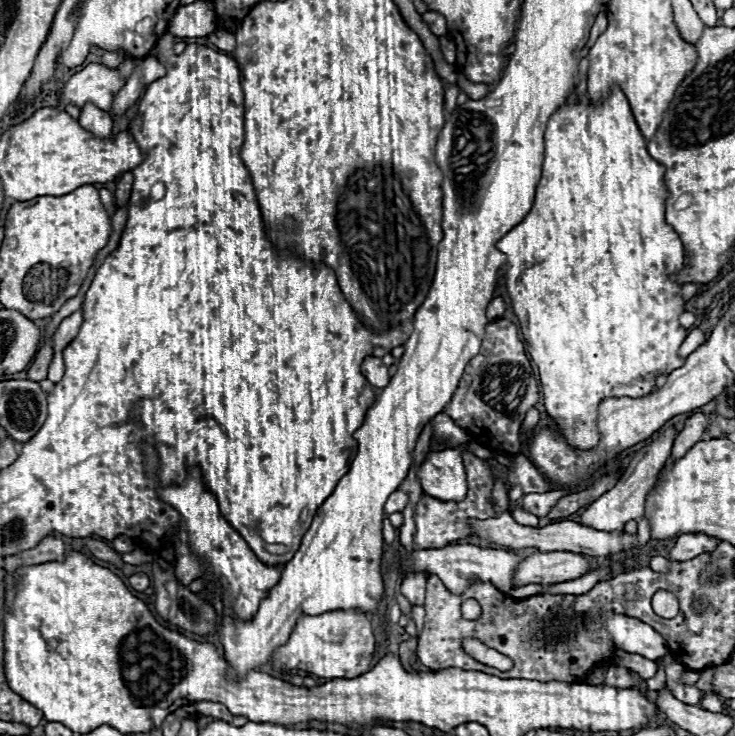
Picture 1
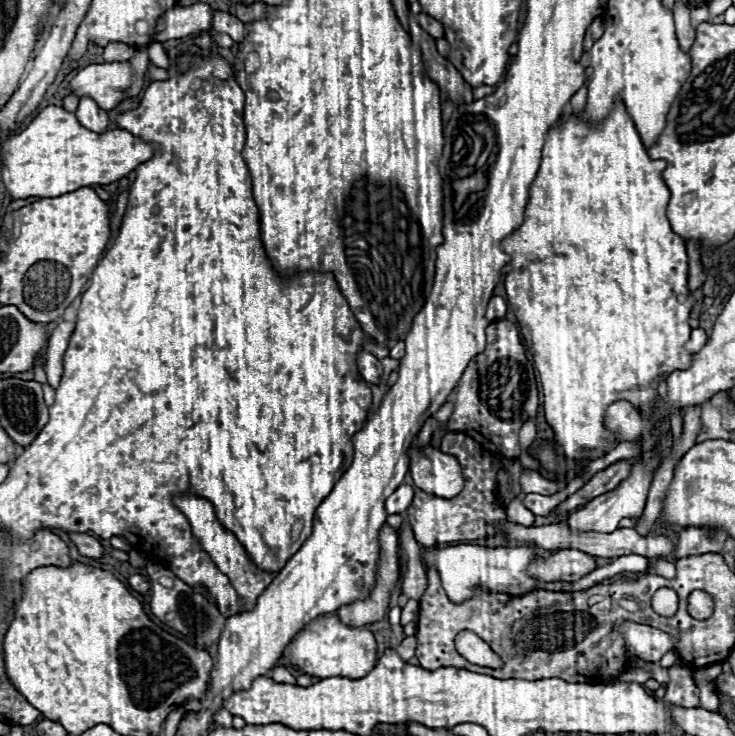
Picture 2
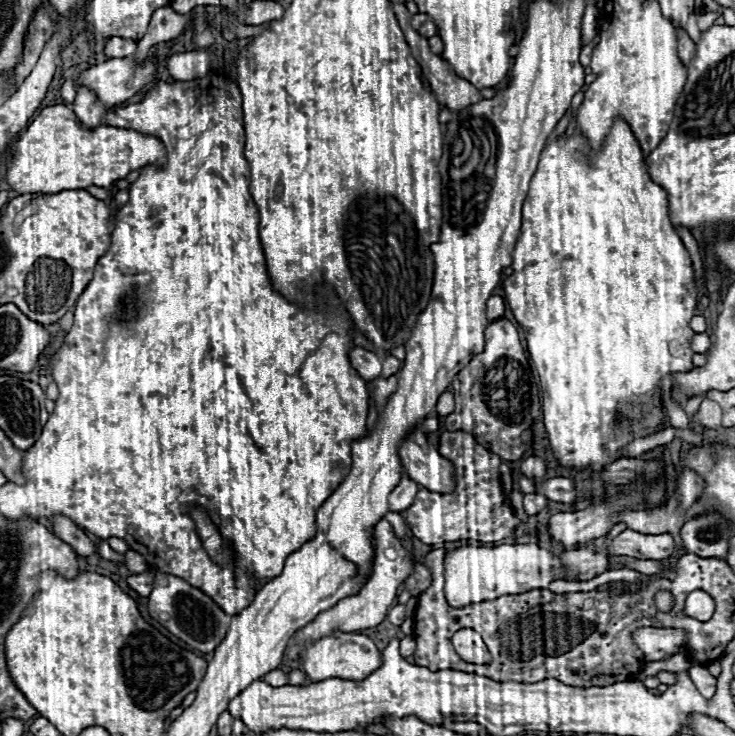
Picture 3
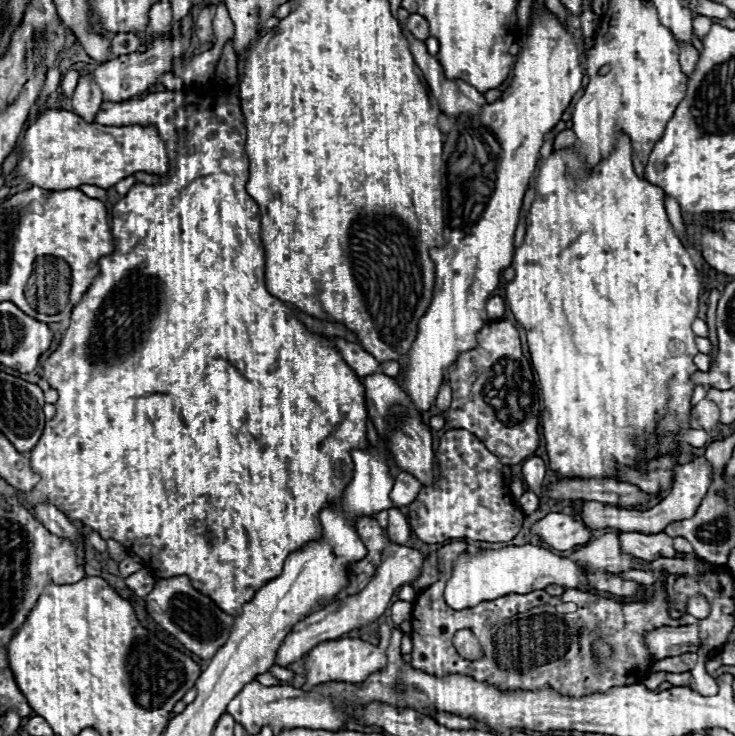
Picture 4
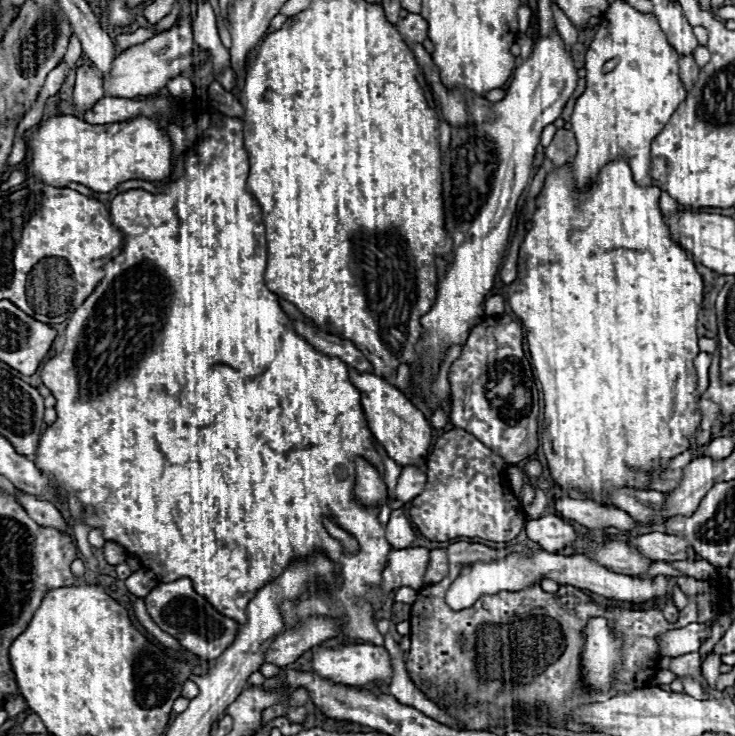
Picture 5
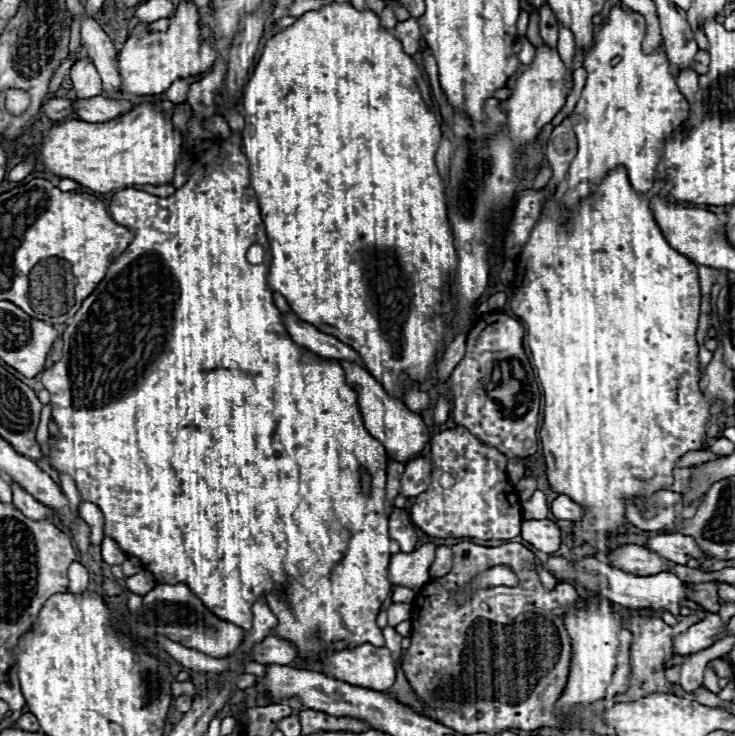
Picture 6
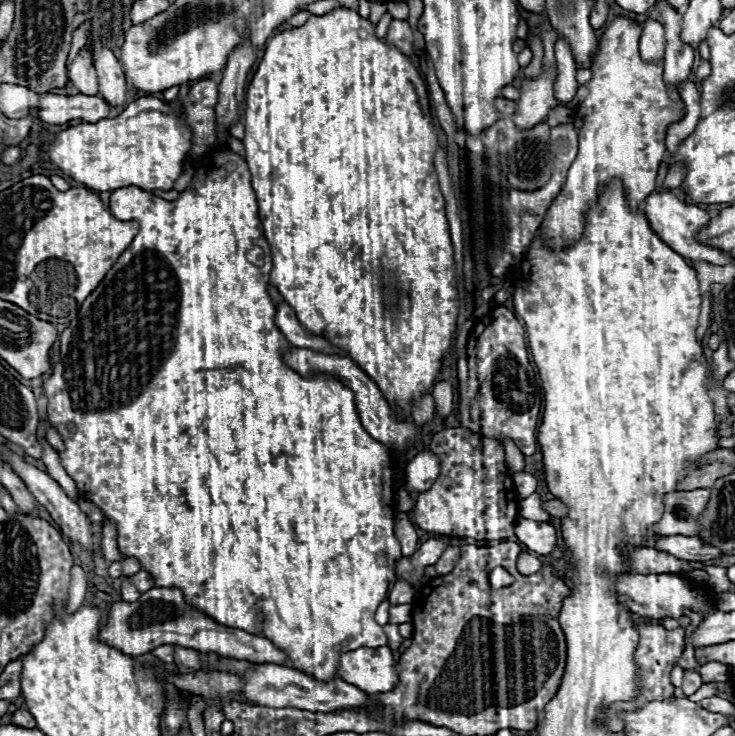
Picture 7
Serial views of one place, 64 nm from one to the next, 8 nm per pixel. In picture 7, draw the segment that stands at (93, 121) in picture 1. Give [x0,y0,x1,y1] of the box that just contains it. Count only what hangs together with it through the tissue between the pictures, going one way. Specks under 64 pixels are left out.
[68,50,98,96]

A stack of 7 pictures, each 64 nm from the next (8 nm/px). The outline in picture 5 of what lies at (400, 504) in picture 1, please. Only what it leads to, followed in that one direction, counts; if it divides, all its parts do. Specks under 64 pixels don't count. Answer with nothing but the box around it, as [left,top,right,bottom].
[394,468,426,504]

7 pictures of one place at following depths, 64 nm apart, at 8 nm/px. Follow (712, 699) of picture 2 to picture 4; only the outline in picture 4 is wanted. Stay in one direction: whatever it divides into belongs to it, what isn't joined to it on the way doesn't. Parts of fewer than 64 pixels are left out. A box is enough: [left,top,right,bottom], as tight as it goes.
[690,654,718,696]

